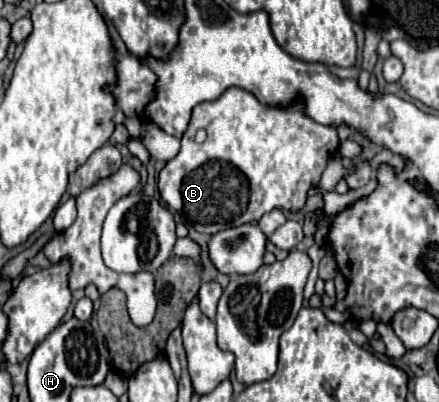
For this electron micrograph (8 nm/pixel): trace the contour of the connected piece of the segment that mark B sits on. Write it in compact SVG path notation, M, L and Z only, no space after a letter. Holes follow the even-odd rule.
M231 86L215 102L203 102L193 110L191 124L181 138L179 154L159 172L159 192L187 226L193 226L197 232L217 234L233 226L255 222L275 208L299 212L305 206L309 188L319 184L337 148L337 128L317 124L305 116L305 104L301 100L295 100L289 108L263 106L251 92ZM201 128L207 132L207 140L197 144L195 134Z

